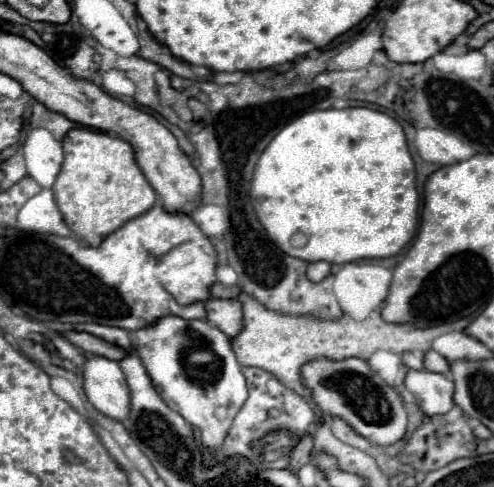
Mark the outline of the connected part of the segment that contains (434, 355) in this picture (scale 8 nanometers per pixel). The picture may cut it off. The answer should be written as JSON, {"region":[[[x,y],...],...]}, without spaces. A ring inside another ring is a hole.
{"region":[[[429,350],[425,354],[425,368],[431,370],[431,372],[441,372],[441,374],[449,374],[451,372],[451,366],[449,362],[435,350]]]}

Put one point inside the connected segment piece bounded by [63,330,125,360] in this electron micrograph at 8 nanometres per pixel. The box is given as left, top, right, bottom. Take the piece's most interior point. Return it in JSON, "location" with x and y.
{"location":[85,341]}

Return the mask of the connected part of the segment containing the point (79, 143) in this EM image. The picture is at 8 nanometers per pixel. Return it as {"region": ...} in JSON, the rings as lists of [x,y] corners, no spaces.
{"region":[[[73,128],[63,140],[63,152],[65,162],[53,184],[55,202],[71,232],[89,246],[99,246],[107,234],[155,204],[155,190],[139,170],[129,142],[105,132]]]}

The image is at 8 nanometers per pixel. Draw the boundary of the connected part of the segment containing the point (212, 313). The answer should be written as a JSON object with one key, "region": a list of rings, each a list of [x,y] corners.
{"region":[[[207,300],[207,320],[211,320],[229,338],[241,332],[241,304],[237,300]]]}

